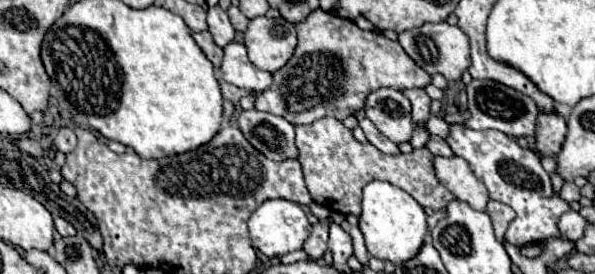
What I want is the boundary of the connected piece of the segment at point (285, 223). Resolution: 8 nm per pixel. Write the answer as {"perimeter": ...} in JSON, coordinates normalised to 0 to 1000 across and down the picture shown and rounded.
{"perimeter":[[[452,726],[439,741],[418,792],[418,850],[429,909],[445,923],[449,938],[472,938],[509,901],[523,850],[523,814],[516,807],[516,785],[503,741],[482,726]]]}

